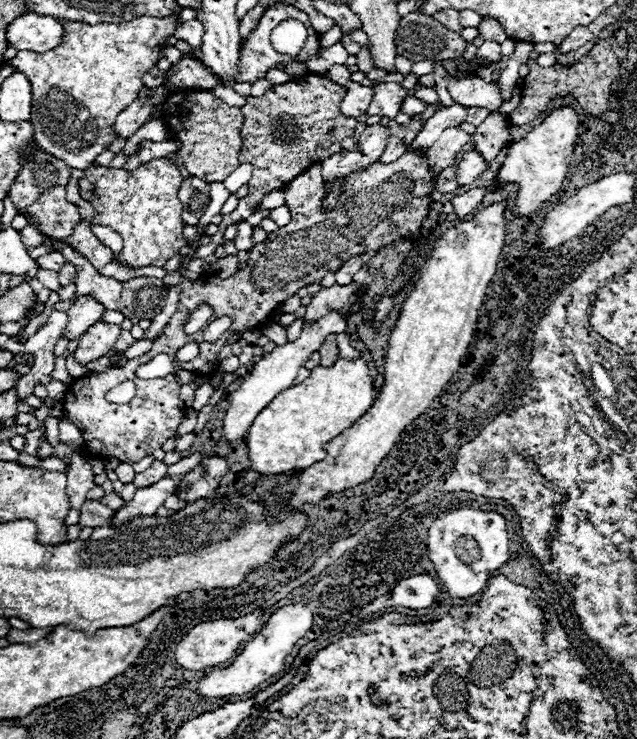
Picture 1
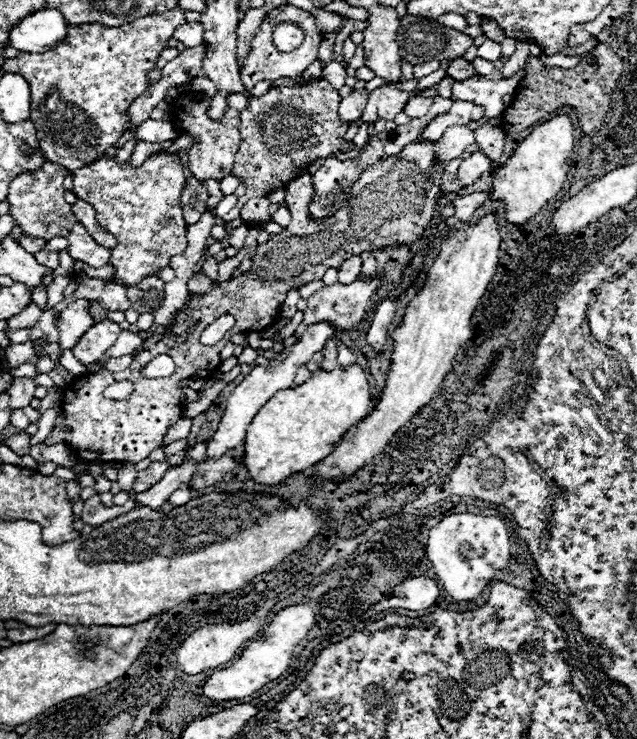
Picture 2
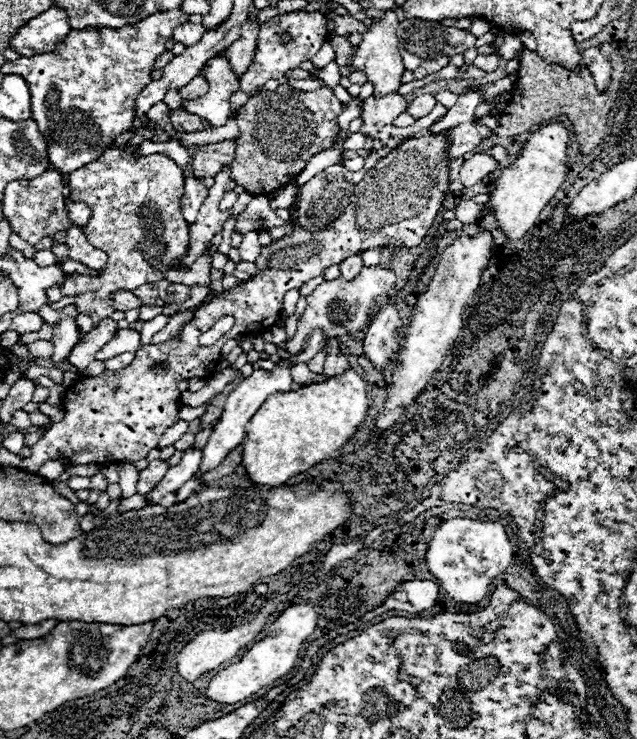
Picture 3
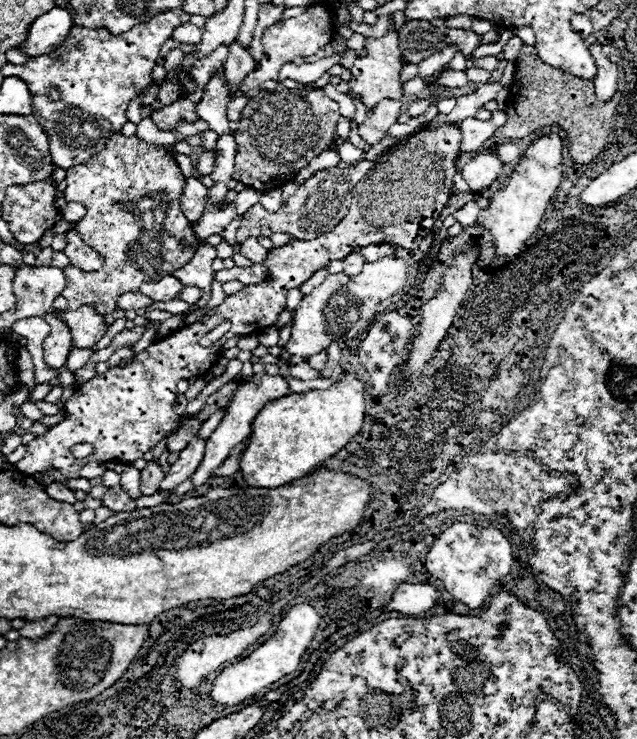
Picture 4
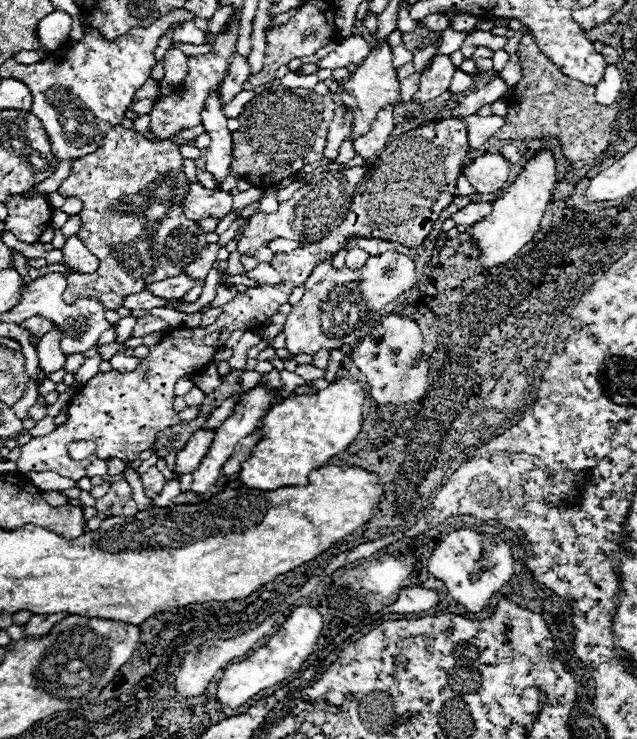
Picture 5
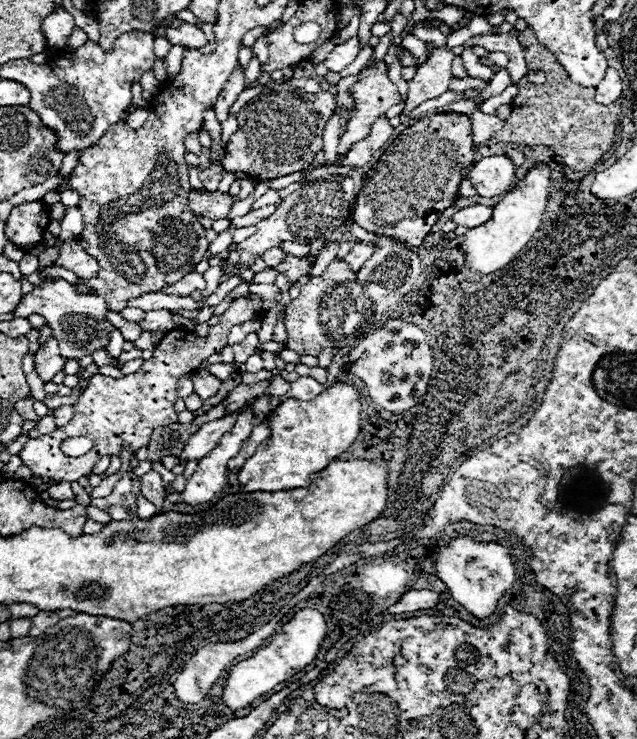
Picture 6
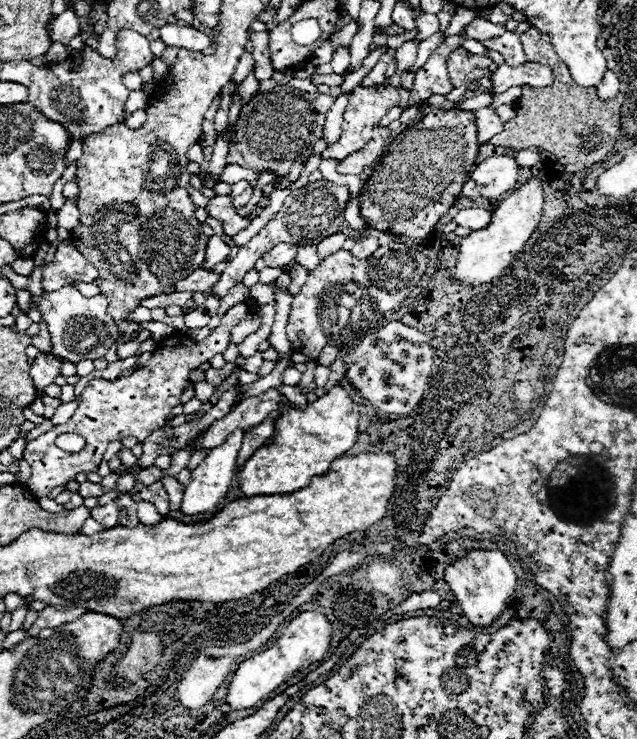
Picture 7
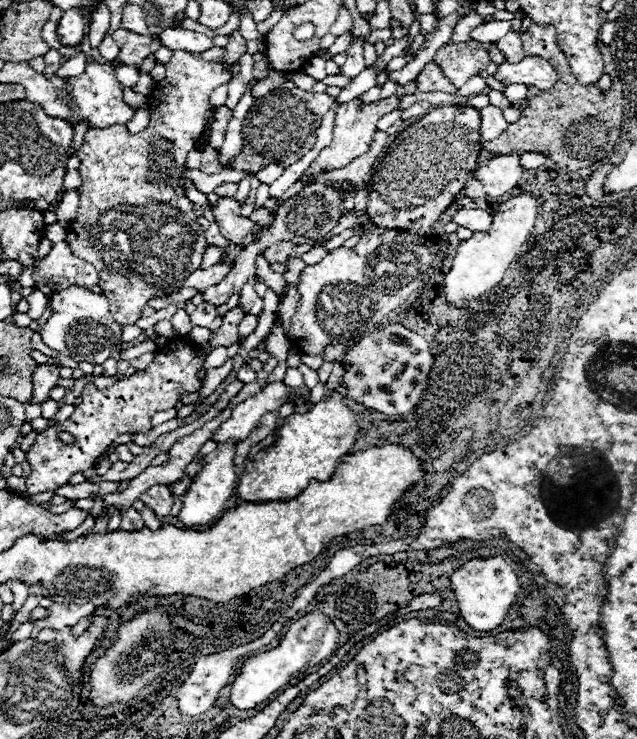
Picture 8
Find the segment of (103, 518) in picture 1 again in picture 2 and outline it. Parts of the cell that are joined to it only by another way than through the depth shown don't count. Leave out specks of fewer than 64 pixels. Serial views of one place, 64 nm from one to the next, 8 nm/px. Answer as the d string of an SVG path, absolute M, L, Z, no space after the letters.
M94 495L90 499L84 501L84 508L82 508L82 522L90 524L90 526L98 526L104 524L108 520L114 520L130 510L136 508L136 500L134 496L124 504L124 506L106 507L100 501L99 495Z

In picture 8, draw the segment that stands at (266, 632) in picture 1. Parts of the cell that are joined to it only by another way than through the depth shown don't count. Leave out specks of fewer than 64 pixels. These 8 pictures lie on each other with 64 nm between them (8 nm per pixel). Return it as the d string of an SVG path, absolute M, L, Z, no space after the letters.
M310 612L298 618L288 626L286 634L280 638L280 644L276 648L252 656L242 664L240 674L232 682L232 692L230 692L232 706L238 710L256 708L260 702L268 700L270 694L280 690L280 686L288 684L296 672L302 672L310 666L316 666L320 660L330 658L336 650L336 638L338 638L338 630L326 614Z

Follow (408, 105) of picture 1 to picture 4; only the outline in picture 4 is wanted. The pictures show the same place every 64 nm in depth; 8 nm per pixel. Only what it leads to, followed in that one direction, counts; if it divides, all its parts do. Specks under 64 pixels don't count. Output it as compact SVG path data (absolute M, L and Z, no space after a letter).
M420 98L420 100L416 100L416 102L412 102L412 104L408 106L406 114L408 114L408 116L420 116L420 114L424 114L430 106L432 106L432 100L426 100L426 98L422 100L422 98Z

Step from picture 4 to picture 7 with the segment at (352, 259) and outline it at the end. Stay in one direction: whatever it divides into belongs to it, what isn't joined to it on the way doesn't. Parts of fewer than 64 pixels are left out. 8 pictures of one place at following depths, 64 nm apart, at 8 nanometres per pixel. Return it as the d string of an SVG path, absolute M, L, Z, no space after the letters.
M366 236L366 238L360 238L356 244L354 244L354 248L350 250L356 258L368 258L368 256L372 256L372 252L378 248L378 240L374 238L374 236Z

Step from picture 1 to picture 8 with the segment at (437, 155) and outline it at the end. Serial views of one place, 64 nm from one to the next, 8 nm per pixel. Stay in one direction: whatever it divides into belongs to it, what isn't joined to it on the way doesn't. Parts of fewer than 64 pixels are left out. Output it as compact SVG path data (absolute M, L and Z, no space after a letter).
M486 106L480 110L480 140L490 142L498 138L506 130L508 122L502 116L502 110L498 106Z

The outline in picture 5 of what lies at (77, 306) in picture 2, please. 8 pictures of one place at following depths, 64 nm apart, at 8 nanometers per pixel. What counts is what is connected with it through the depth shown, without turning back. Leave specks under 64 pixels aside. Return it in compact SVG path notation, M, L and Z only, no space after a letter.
M54 326L38 344L38 358L40 358L40 368L44 372L56 372L64 366L66 362L66 354L62 354L60 348L60 340L62 340L62 332L58 330L58 326Z

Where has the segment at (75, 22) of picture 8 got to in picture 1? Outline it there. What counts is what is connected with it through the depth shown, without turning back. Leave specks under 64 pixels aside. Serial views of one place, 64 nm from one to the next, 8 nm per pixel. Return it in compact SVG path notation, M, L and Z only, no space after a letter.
M22 14L18 20L10 22L6 30L8 46L16 50L46 52L62 42L64 28L52 16L40 14Z

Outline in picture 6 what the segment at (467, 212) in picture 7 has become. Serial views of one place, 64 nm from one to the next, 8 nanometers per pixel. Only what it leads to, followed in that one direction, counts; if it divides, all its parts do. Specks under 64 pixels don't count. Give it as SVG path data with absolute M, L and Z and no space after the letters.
M474 204L468 206L460 212L456 212L452 216L452 222L456 222L458 226L466 226L466 228L476 228L482 226L482 222L488 222L492 216L492 206L482 206L482 204Z

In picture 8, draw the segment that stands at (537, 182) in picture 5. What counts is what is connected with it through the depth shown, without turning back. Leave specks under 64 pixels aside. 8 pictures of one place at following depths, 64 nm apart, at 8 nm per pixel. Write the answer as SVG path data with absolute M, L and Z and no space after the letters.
M522 192L520 196L514 196L508 202L500 204L488 232L474 232L472 238L462 240L454 256L452 270L446 274L444 280L444 292L448 302L464 306L464 300L480 298L486 290L494 288L502 280L508 266L514 262L520 246L530 236L536 218L538 218L536 196L532 196L530 192Z

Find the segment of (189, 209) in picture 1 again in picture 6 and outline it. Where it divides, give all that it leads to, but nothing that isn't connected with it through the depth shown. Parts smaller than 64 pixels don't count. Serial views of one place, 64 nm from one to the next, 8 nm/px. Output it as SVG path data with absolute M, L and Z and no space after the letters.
M190 192L190 210L194 210L194 216L206 216L210 220L226 218L228 210L232 208L232 196L222 192Z

